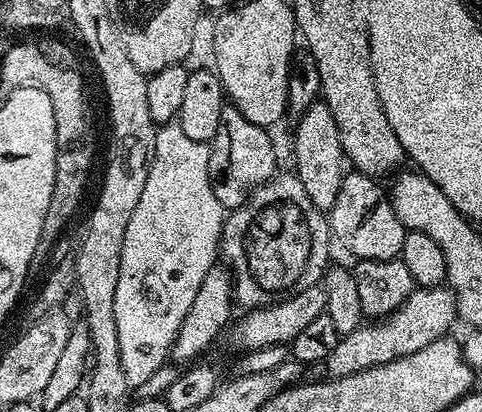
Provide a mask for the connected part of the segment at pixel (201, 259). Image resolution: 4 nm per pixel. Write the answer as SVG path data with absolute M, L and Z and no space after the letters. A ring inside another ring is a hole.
M176 122L161 125L155 131L154 157L148 170L148 182L144 182L144 190L140 194L140 203L136 205L136 211L132 213L132 218L128 222L128 230L124 230L124 250L120 254L120 278L116 282L116 298L114 299L116 334L120 338L120 358L124 366L124 374L131 386L140 382L148 382L148 378L152 378L152 374L156 374L156 370L160 370L162 365L167 363L176 334L184 322L184 316L188 314L188 309L192 306L192 298L196 298L196 290L200 290L200 282L204 282L204 276L219 259L224 209L220 202L216 202L216 194L212 194L210 175L208 174L209 157L209 143L201 144L192 138L188 138L188 134L184 134Z

